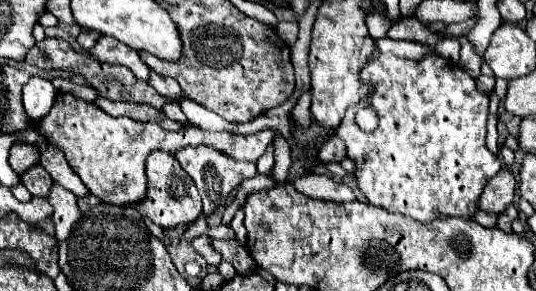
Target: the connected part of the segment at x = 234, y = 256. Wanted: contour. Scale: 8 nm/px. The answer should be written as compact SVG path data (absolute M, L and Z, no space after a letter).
M213 240L213 248L221 252L223 260L235 266L237 274L253 274L259 268L253 256L249 254L247 246L241 246L237 240Z

